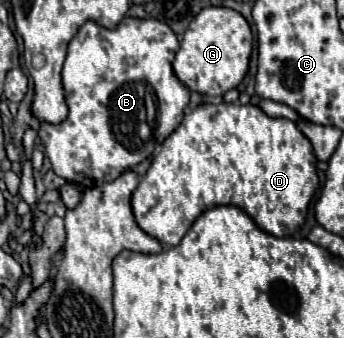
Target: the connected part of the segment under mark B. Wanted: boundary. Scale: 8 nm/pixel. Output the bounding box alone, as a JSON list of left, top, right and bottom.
[38,16,190,188]

